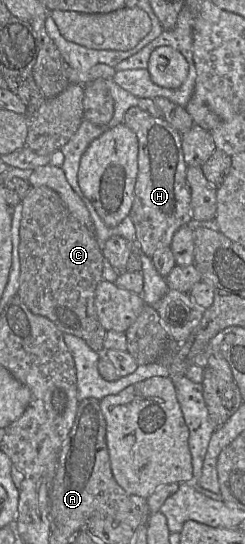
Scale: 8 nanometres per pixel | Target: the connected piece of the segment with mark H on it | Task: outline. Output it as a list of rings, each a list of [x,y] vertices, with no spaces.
[[[138,106],[126,111],[123,123],[135,133],[138,140],[138,173],[129,217],[135,226],[138,249],[152,257],[159,249],[171,246],[173,235],[180,227],[193,224],[182,133],[163,117],[153,117]]]

